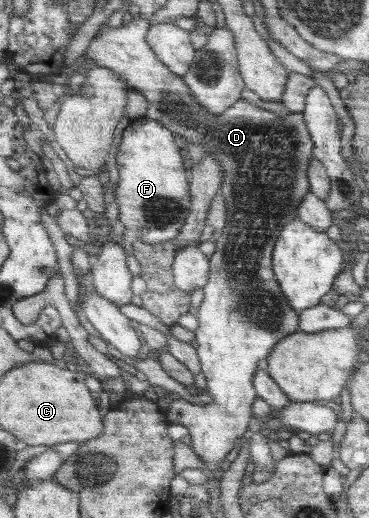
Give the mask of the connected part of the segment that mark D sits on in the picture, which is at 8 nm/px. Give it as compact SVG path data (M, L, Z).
M140 17L133 18L129 24L115 30L105 23L105 29L93 37L86 48L88 60L85 64L88 64L88 67L113 69L113 72L119 74L129 84L129 88L145 96L149 103L145 117L159 121L170 131L181 134L188 144L201 143L205 153L211 153L224 170L224 180L219 193L226 204L226 224L222 229L223 234L216 241L215 252L208 258L210 277L203 288L203 301L197 309L198 313L195 314L198 318L198 327L194 330L199 344L197 351L200 369L207 380L204 392L210 394L213 400L208 405L197 405L175 397L167 406L170 423L187 428L186 440L199 459L205 463L203 472L215 473L219 476L217 470L223 470L221 466L229 450L235 446L233 442L237 442L245 434L251 420L251 404L254 404L259 397L254 388L254 376L258 371L257 362L267 359L281 339L298 331L298 312L290 307L276 279L275 270L272 268L272 252L275 250L276 240L280 238L281 230L284 229L285 224L293 222L297 214L296 207L311 190L308 164L313 158L315 144L304 124L302 112L292 112L285 117L279 117L267 109L241 99L241 104L233 104L221 115L208 114L193 99L184 78L173 74L168 65L163 64L153 52L147 41L150 27L148 20Z

